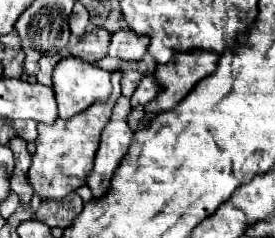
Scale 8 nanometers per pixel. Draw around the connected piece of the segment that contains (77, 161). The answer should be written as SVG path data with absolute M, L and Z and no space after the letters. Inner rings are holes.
M113 72L111 84L113 94L107 104L93 104L87 108L87 112L81 112L79 116L73 116L71 120L57 120L55 124L39 124L37 126L37 152L33 154L33 164L27 172L27 182L33 188L33 194L37 194L43 202L47 200L63 200L69 192L77 190L87 182L87 176L93 168L93 158L99 148L99 136L103 128L107 126L111 118L111 108L115 106L117 98L121 96L121 74Z

